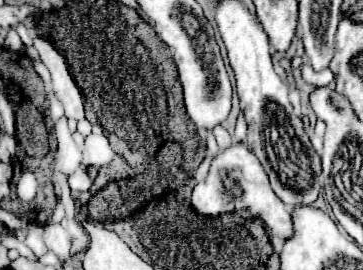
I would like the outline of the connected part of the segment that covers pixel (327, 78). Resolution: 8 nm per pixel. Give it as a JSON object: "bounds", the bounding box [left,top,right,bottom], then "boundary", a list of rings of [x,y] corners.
{"bounds":[303,61,335,85],"boundary":[[[307,61],[303,63],[303,79],[311,85],[331,85],[335,81],[335,77],[329,69],[315,71],[315,69],[311,69],[311,65]]]}

